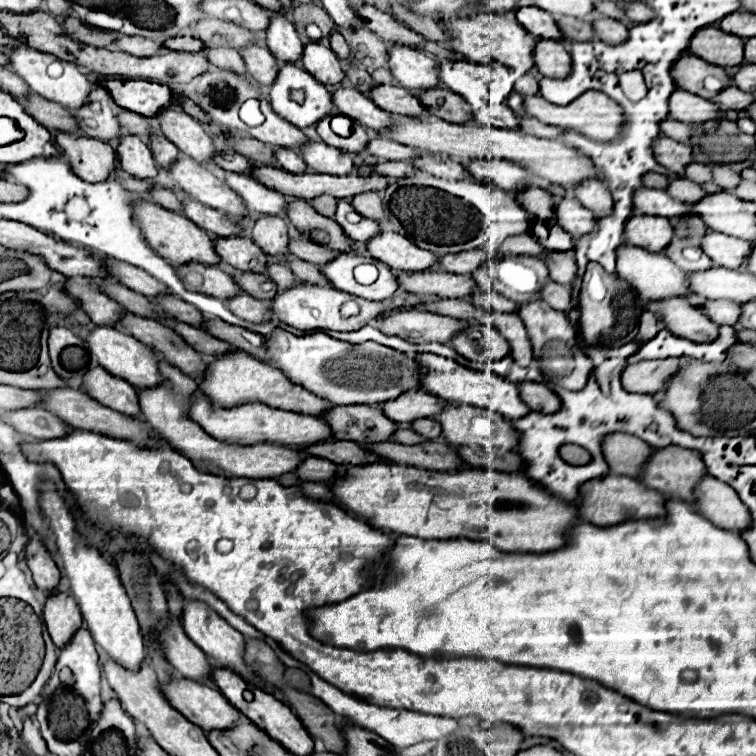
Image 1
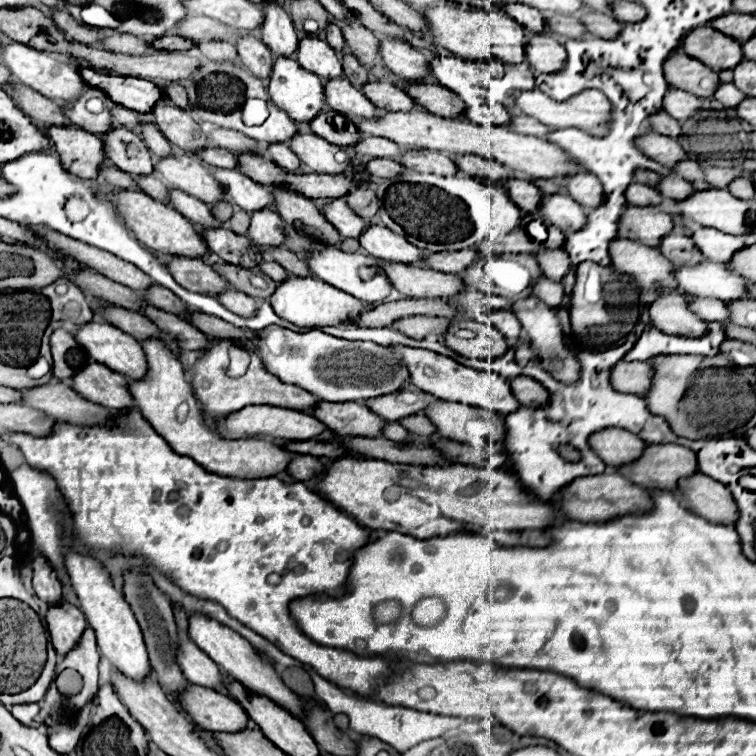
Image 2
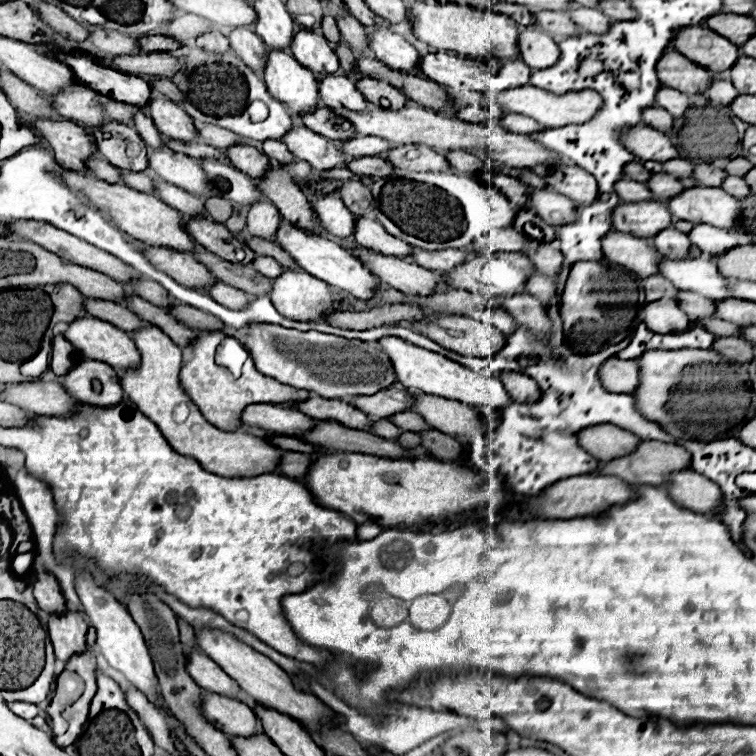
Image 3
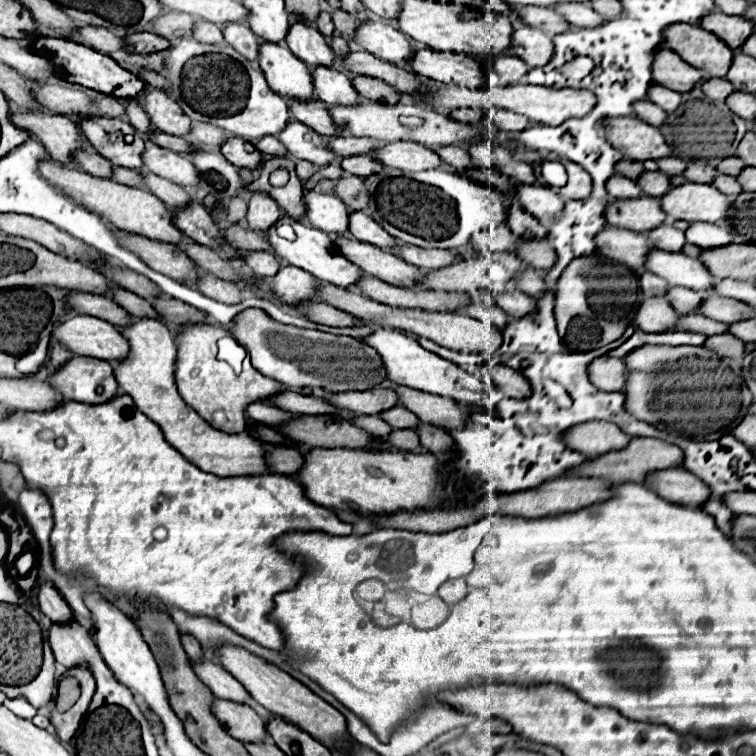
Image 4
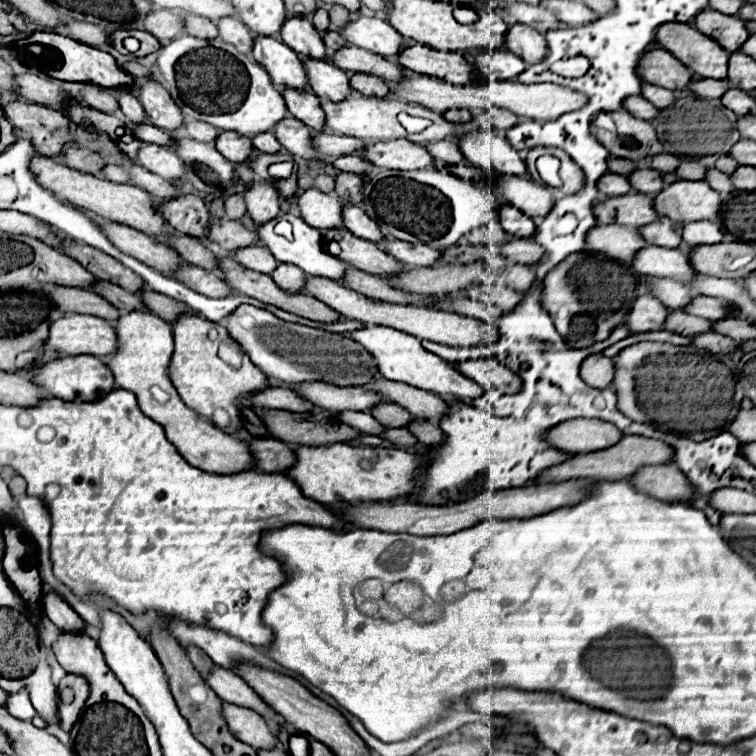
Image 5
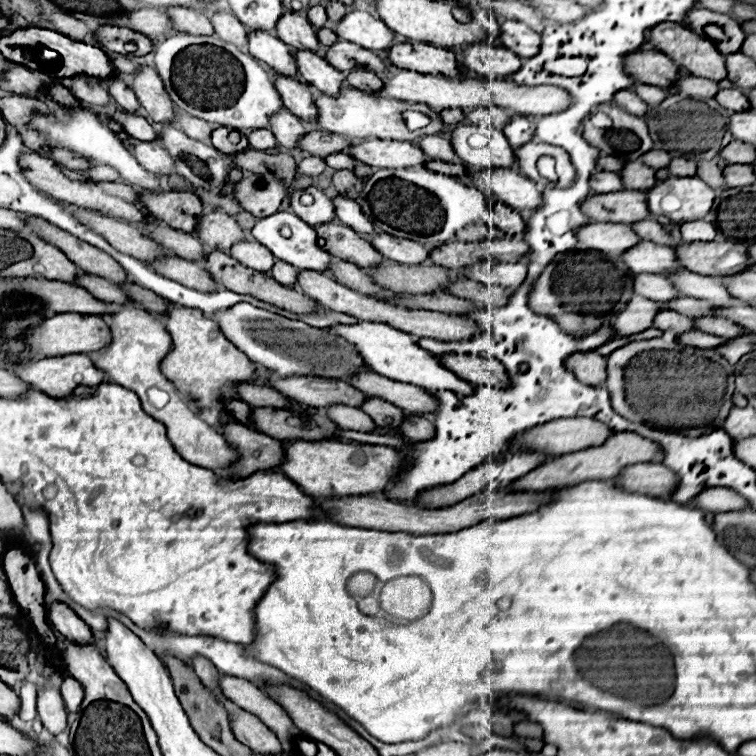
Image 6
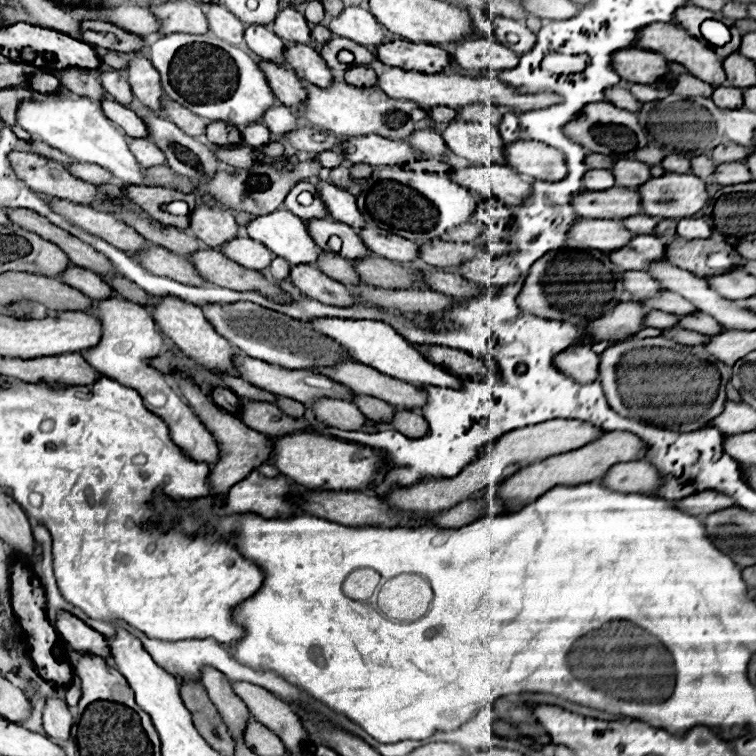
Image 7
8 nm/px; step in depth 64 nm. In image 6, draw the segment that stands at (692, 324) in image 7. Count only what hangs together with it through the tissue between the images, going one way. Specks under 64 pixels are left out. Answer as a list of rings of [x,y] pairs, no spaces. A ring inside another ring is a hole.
[[[714,316],[694,318],[694,326],[696,326],[696,330],[702,330],[702,332],[714,334],[714,336],[722,336],[722,338],[732,338],[734,334],[744,334],[746,332],[740,326],[724,322],[724,318],[714,318]]]

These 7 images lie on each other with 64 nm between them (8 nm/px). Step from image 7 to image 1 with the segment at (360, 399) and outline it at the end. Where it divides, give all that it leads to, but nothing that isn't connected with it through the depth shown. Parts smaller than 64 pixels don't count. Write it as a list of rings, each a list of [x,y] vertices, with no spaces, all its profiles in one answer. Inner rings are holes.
[[[420,418],[420,420],[414,420],[410,422],[410,428],[416,432],[416,434],[422,434],[424,438],[438,438],[442,434],[440,430],[440,424],[432,418]]]

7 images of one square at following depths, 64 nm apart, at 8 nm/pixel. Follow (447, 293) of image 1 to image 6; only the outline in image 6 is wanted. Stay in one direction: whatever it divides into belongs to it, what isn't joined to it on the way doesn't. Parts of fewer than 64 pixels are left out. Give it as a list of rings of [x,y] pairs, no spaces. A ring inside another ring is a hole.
[[[338,222],[318,224],[316,234],[318,234],[318,246],[322,250],[342,260],[348,260],[356,266],[370,268],[386,260],[382,258],[382,254],[374,250],[374,246],[370,246],[370,242],[360,238],[352,228],[344,224],[338,224]]]

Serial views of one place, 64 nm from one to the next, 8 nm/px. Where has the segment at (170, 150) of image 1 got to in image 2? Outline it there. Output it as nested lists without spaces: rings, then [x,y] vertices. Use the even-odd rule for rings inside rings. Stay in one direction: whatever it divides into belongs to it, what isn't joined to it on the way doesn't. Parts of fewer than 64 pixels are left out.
[[[140,124],[142,130],[142,138],[146,142],[146,146],[158,156],[158,154],[170,154],[172,146],[170,142],[160,134],[160,130],[154,124]]]

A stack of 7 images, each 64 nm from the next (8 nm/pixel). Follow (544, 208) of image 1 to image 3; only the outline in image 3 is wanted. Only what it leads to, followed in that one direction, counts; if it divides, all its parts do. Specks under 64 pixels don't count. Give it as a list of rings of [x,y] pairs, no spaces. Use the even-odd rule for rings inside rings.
[[[481,172],[479,178],[482,182],[492,184],[494,188],[498,188],[502,194],[506,194],[506,198],[520,206],[526,208],[526,190],[528,186],[524,182],[520,182],[518,178],[506,176],[504,172]]]

